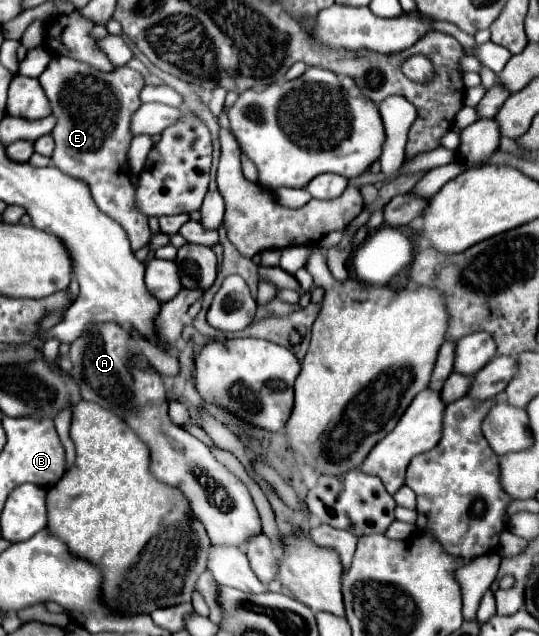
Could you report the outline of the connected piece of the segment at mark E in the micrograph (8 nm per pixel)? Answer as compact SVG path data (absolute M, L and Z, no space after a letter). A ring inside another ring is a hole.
M54 57L38 81L58 119L52 131L56 139L52 163L60 171L84 179L90 185L96 205L126 231L132 251L146 247L152 231L148 227L148 217L134 209L134 187L130 185L126 159L128 143L132 141L132 135L128 135L128 119L132 111L140 107L138 95L144 87L142 75L126 65L112 73L102 73L76 59Z

